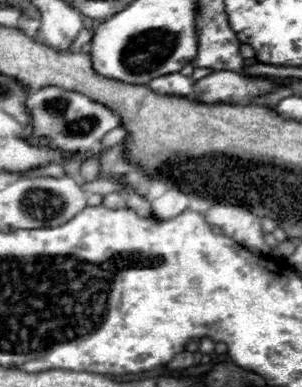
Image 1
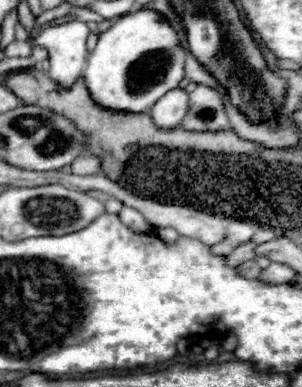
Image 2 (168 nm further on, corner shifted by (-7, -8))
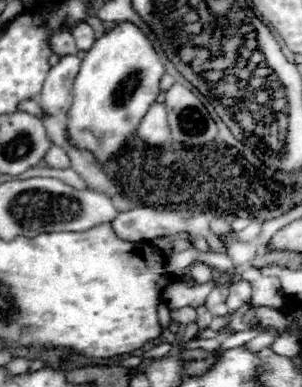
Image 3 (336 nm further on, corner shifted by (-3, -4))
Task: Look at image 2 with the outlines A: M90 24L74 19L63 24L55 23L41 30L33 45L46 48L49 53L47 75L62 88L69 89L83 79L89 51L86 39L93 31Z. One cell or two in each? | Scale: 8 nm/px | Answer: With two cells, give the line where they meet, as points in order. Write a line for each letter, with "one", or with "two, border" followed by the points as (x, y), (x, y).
A: one

